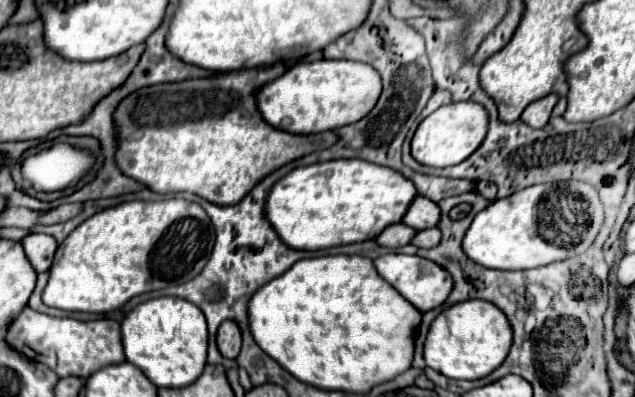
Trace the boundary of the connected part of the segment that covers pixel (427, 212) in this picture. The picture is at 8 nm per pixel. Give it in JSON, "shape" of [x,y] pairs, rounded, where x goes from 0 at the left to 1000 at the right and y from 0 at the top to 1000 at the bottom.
{"shape":[[[657,494],[650,504],[650,514],[644,519],[635,559],[654,579],[672,579],[672,574],[682,574],[688,569],[691,559],[691,544],[694,544],[694,529],[685,509],[666,499],[666,494]]]}

